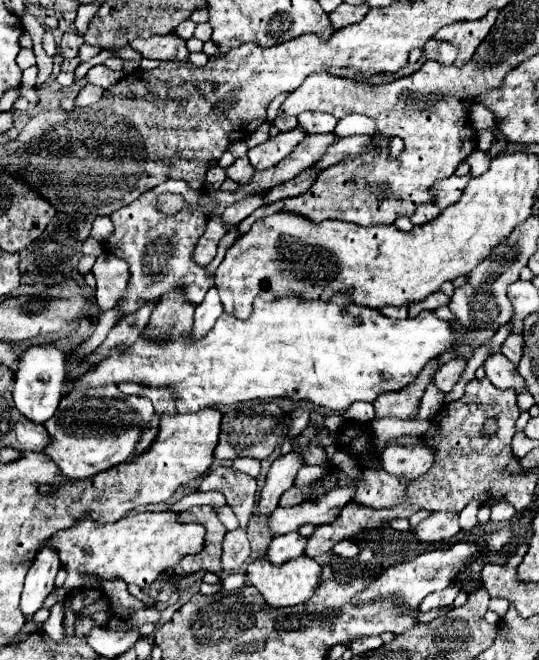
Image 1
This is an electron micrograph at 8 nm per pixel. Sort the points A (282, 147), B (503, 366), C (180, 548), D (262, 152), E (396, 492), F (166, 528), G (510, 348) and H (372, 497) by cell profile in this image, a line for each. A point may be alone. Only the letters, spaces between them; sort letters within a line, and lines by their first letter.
A D
B
C F
E H
G

